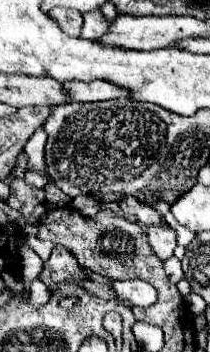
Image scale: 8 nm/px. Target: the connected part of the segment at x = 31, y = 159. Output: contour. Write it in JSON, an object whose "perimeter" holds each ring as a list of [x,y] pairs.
{"perimeter":[[[40,127],[26,143],[24,151],[28,155],[28,169],[34,171],[44,171],[44,145],[46,145],[46,133],[44,127]]]}

